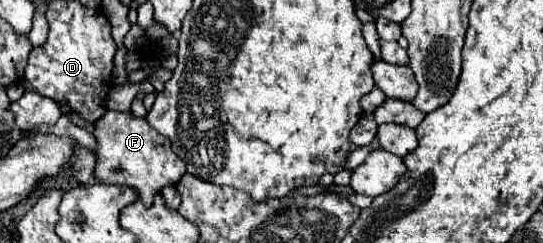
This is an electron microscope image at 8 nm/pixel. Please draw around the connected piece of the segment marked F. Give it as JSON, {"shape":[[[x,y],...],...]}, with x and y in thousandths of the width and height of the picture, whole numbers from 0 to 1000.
{"shape":[[[195,457],[177,498],[173,556],[180,572],[180,663],[173,687],[177,745],[247,770],[254,778],[258,819],[273,852],[280,852],[284,811],[287,794],[295,794],[298,770],[320,761],[343,712],[343,679],[320,638],[309,564],[287,547],[287,531],[280,531],[269,490],[254,490],[243,465]]]}

